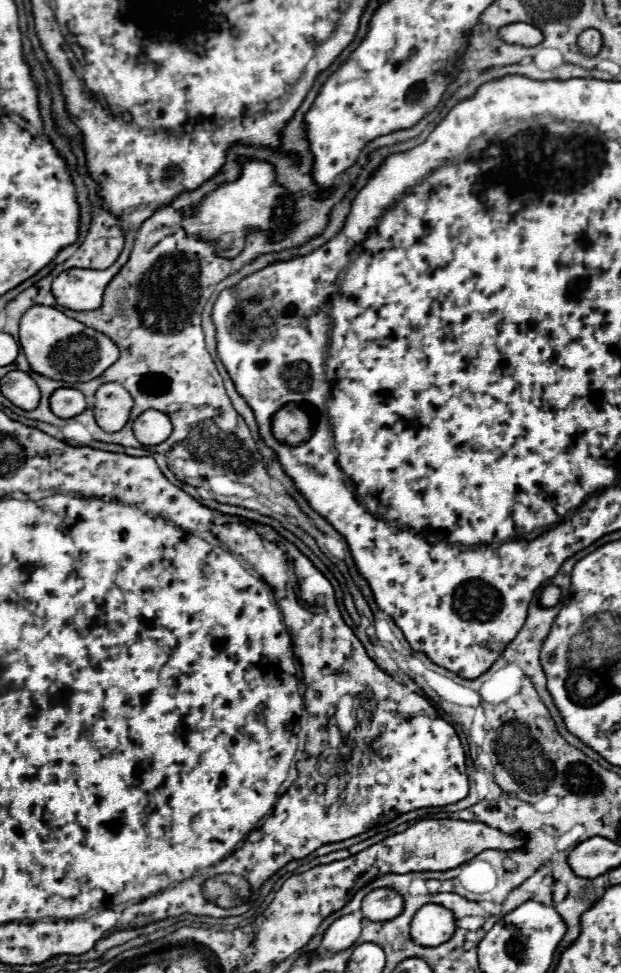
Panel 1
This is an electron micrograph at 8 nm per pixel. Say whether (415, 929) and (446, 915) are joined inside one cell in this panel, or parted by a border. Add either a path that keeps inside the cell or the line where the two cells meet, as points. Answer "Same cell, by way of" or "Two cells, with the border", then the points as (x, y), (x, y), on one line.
Same cell, by way of (430, 916)

